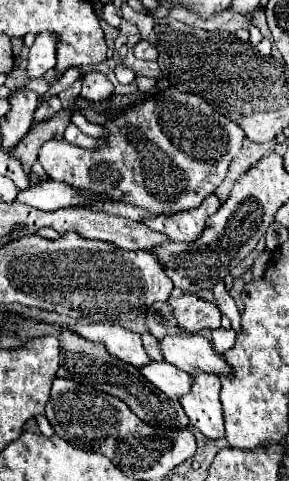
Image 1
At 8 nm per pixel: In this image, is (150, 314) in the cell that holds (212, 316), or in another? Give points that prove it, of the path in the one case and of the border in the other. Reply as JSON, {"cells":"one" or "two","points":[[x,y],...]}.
{"cells":"two","points":[[168,301],[169,305],[173,308],[173,313],[179,325],[191,333]]}

